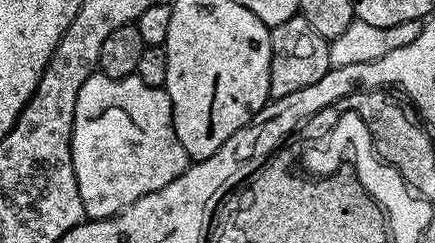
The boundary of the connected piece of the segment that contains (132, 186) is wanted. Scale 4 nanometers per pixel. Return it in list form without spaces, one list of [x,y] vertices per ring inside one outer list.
[[[99,73],[78,89],[72,160],[82,209],[89,220],[111,219],[146,193],[170,185],[190,166],[186,149],[174,133],[170,97],[163,87],[146,85],[136,75],[115,79]]]

